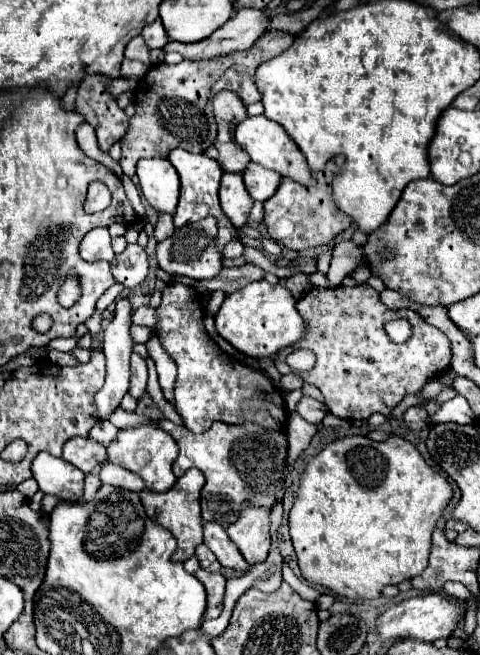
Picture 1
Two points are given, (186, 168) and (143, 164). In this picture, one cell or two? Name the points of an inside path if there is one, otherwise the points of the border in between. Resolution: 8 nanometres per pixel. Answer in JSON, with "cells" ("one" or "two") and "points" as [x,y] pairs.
{"cells":"two","points":[[168,158],[168,161],[172,163],[174,169],[176,169],[176,173],[178,173],[180,178],[179,201],[175,213],[173,214]]}

